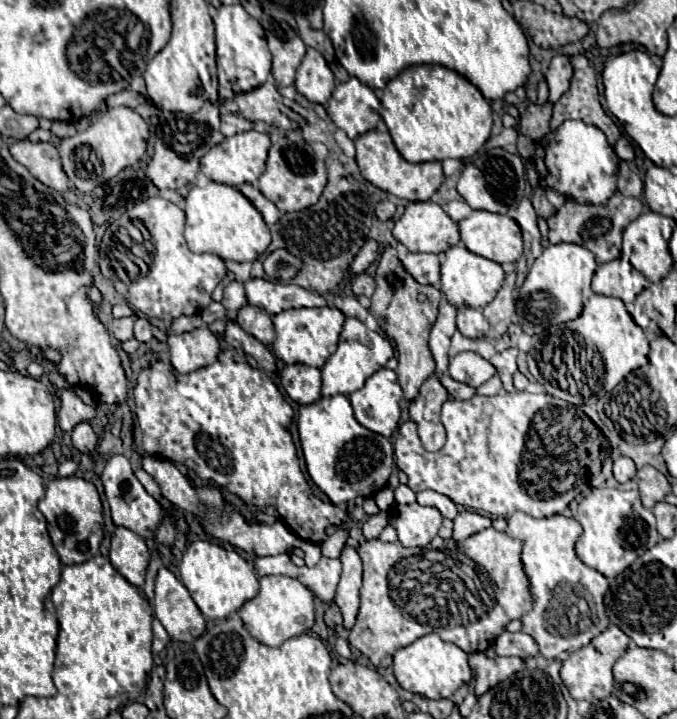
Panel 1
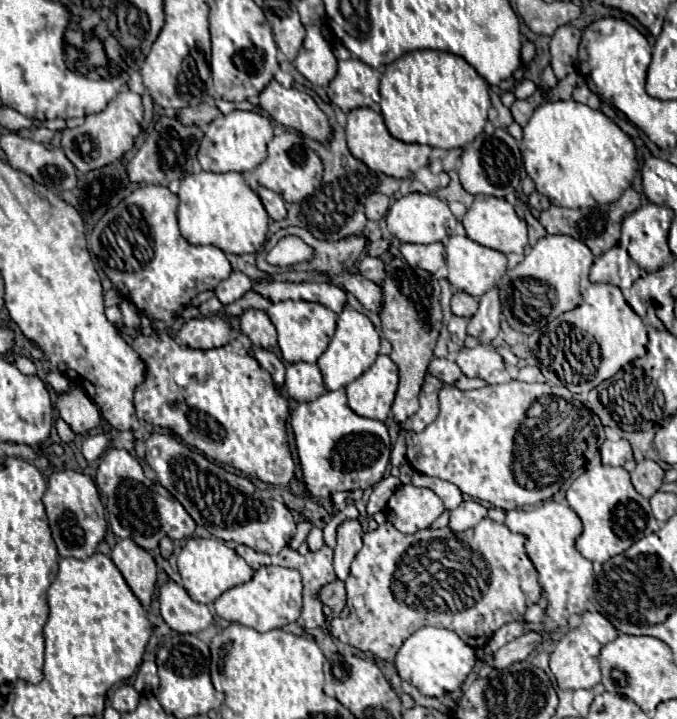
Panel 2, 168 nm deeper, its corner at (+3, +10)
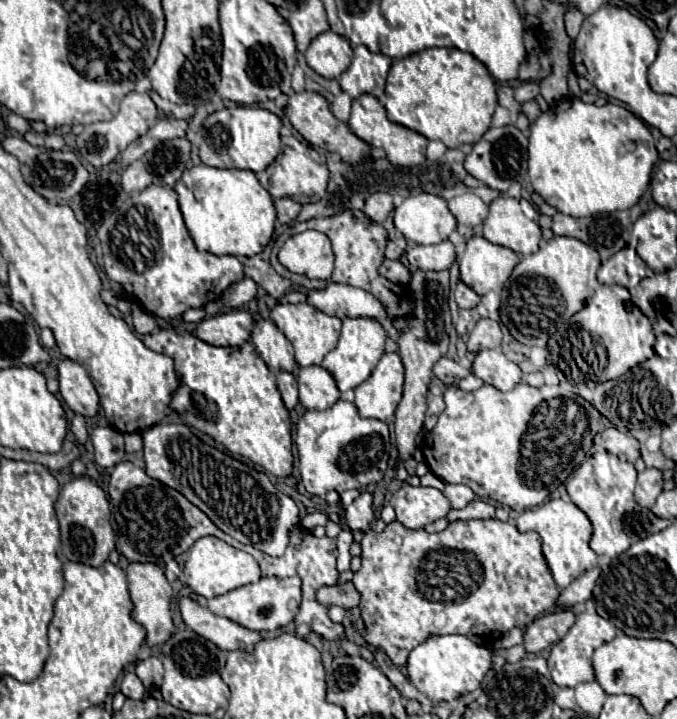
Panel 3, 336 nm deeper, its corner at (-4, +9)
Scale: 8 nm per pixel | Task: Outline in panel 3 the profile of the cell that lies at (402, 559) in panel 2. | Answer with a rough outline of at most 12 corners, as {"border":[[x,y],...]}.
{"border":[[367,531],[361,637],[493,645],[551,611],[535,531]]}

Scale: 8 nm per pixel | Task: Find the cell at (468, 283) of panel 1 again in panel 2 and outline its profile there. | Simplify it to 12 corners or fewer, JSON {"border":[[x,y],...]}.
{"border":[[450,236],[450,284],[478,298],[508,260],[468,236]]}

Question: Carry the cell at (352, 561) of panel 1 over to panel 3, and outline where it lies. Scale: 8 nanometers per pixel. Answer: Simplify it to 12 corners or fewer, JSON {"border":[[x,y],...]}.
{"border":[[361,493],[345,509],[349,529],[367,531],[375,521],[373,495]]}

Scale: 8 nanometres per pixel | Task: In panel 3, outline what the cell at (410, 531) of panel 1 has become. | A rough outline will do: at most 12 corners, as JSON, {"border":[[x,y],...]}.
{"border":[[403,485],[389,501],[409,529],[447,517],[433,487]]}

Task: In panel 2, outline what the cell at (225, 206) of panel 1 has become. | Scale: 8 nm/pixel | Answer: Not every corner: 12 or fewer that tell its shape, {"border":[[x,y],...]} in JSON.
{"border":[[240,172],[188,174],[178,226],[190,244],[262,250],[268,214]]}

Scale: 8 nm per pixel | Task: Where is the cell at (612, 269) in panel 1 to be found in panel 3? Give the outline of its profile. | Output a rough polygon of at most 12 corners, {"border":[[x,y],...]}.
{"border":[[613,255],[599,269],[599,281],[627,285],[625,255]]}

